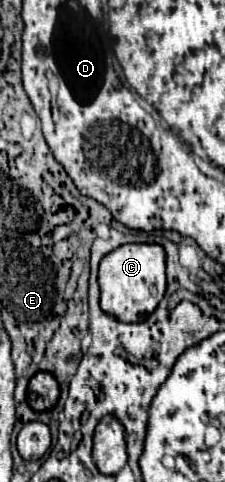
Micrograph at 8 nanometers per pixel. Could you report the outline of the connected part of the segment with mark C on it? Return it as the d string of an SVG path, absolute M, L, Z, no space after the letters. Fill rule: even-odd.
M158 243L122 245L100 263L100 307L124 323L138 323L152 315L166 291L166 251Z

